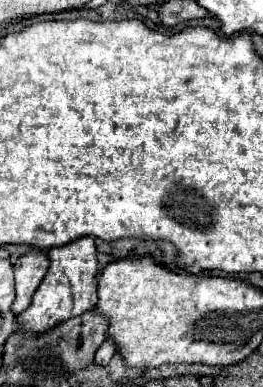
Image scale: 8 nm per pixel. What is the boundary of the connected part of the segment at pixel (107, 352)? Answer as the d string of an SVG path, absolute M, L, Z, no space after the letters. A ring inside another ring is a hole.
M106 339L96 351L95 361L100 365L105 365L110 361L117 350L118 347L112 340Z

